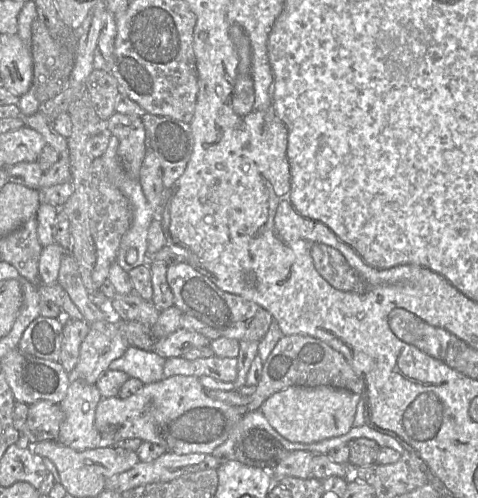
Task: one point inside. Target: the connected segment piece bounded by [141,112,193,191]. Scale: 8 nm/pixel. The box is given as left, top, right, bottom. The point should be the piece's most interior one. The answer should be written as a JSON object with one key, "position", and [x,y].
{"position":[171,139]}

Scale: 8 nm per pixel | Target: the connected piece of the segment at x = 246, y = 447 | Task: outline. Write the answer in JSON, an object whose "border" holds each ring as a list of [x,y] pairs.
{"border":[[[251,428],[236,443],[236,460],[254,467],[273,469],[289,453],[270,433]]]}

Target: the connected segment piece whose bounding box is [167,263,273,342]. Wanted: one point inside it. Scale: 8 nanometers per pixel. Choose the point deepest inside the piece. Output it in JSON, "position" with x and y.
{"position":[234,317]}

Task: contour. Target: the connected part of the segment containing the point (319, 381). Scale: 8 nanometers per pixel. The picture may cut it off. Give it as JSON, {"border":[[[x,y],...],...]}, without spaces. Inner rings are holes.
{"border":[[[308,335],[282,336],[263,362],[262,376],[254,394],[243,396],[239,391],[222,390],[206,390],[206,393],[210,398],[235,406],[240,413],[245,414],[260,410],[265,400],[290,386],[328,386],[349,390],[363,396],[365,393],[364,381],[355,373],[344,355],[324,341]]]}

